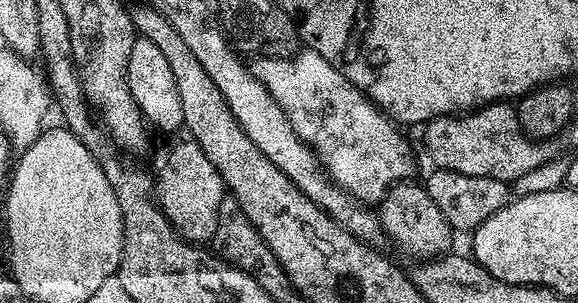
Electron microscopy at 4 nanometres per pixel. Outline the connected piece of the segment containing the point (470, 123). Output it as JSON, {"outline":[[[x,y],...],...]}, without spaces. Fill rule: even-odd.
{"outline":[[[511,101],[491,102],[479,110],[462,114],[447,114],[435,118],[423,127],[424,146],[432,157],[432,166],[462,172],[462,176],[490,176],[515,184],[519,178],[540,170],[552,158],[547,141],[533,140],[522,128]]]}

